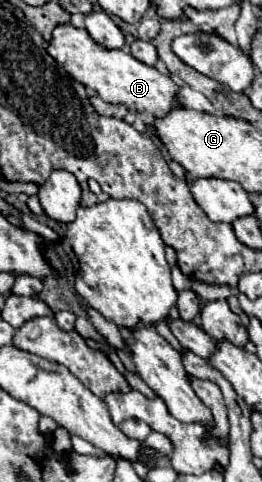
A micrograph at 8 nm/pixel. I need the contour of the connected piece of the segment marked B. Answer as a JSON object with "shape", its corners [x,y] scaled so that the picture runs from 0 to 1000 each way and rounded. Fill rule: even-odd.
{"shape":[[[271,50],[218,54],[202,62],[202,83],[187,87],[179,108],[309,174],[363,187],[401,212],[469,216],[515,232],[569,232],[592,245],[630,245],[668,224],[691,224],[676,212],[683,178],[645,154],[599,149],[584,137],[553,137],[492,108],[408,104],[378,95],[332,62],[302,62]]]}

